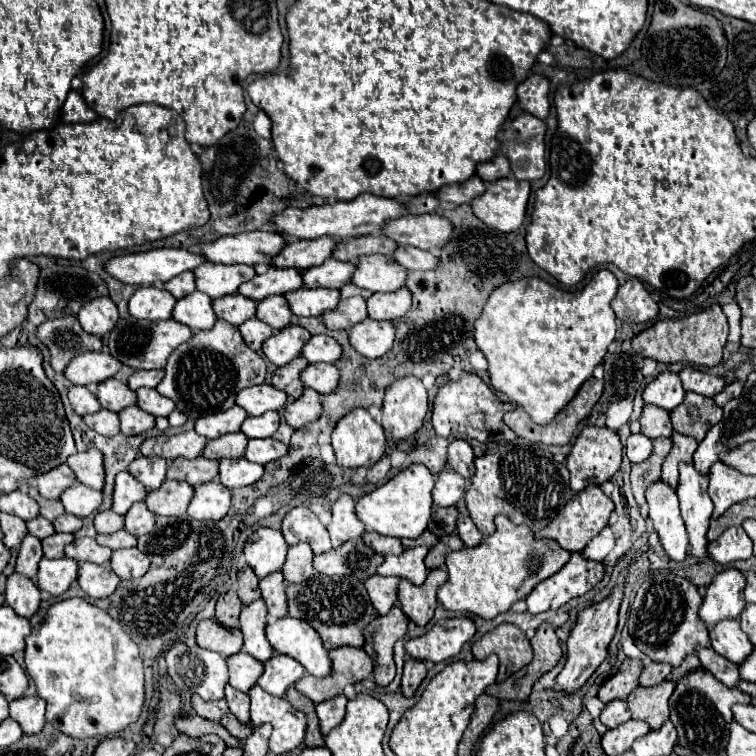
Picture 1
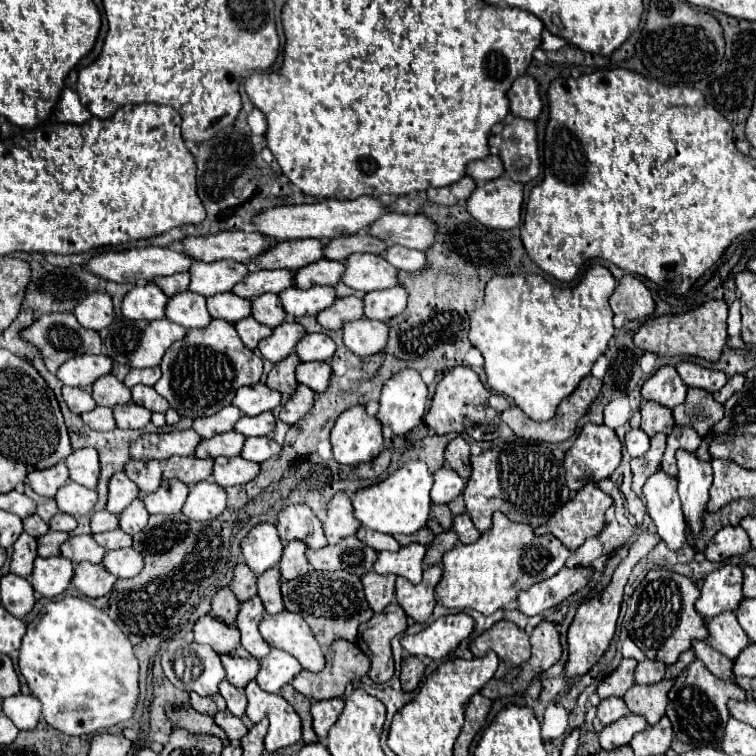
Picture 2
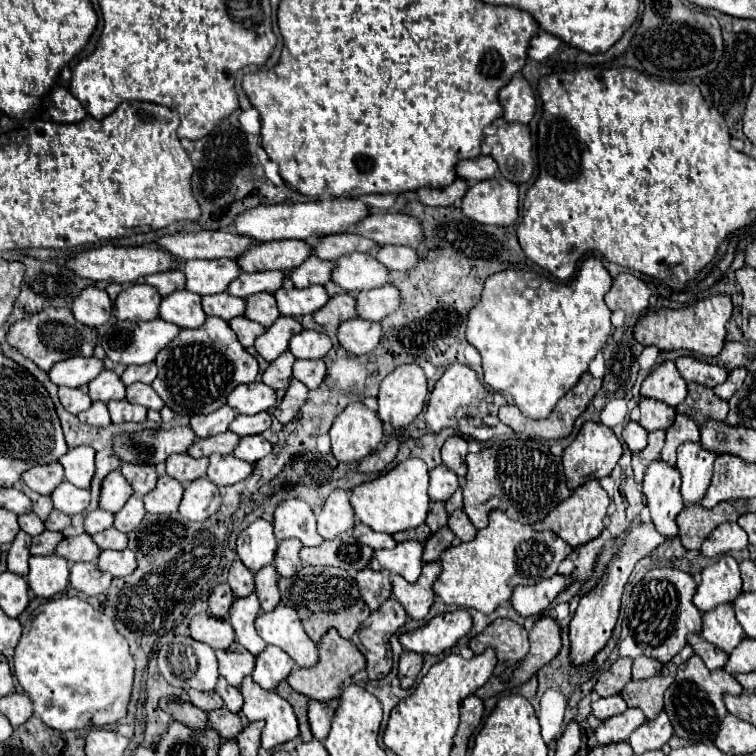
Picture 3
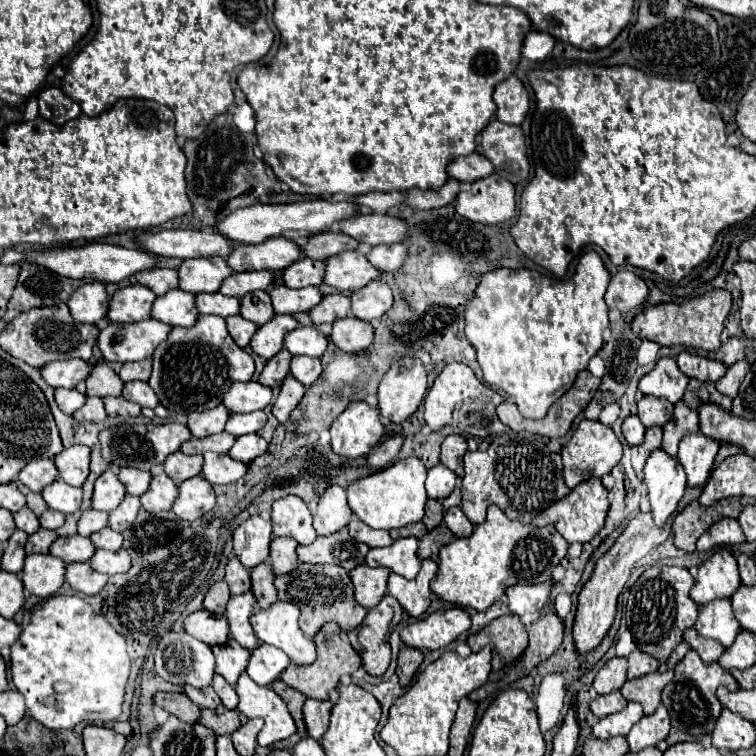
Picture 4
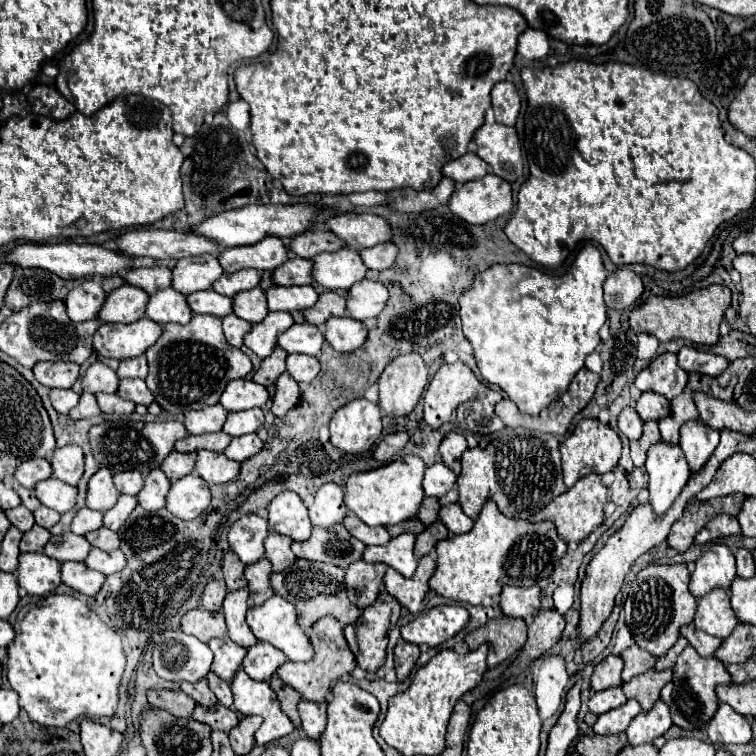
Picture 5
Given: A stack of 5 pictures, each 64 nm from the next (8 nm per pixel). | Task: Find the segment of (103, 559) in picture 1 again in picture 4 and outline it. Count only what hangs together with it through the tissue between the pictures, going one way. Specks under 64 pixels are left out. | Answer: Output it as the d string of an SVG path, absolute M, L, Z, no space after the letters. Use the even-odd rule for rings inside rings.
M80 534L58 538L50 548L50 554L56 558L62 558L66 564L88 562L94 556L94 552L96 552L96 546L92 544L92 540Z

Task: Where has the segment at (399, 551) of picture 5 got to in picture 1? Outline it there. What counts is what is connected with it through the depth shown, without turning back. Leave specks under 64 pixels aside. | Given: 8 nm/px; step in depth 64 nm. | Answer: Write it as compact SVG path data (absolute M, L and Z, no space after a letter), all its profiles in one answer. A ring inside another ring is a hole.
M416 546L410 550L404 550L400 556L386 556L384 562L378 568L380 576L398 576L404 578L416 586L424 584L428 576L428 568L424 564L424 558L428 554L428 548Z

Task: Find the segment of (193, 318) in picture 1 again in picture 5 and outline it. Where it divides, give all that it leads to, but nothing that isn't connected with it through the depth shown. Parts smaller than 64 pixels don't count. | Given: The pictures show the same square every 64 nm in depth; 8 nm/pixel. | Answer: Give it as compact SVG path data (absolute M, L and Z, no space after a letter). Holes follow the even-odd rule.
M164 288L162 292L150 296L150 302L146 306L146 316L158 324L168 324L168 322L188 324L194 312L192 308L188 308L188 300L184 294L176 292L174 288Z

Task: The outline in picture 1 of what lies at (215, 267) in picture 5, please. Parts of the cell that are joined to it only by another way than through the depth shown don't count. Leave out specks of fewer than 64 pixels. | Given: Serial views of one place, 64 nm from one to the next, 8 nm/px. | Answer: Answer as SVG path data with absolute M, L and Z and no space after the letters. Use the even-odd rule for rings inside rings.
M202 264L194 270L196 274L196 288L210 298L220 298L226 294L236 294L242 282L252 280L256 276L252 266L246 264Z

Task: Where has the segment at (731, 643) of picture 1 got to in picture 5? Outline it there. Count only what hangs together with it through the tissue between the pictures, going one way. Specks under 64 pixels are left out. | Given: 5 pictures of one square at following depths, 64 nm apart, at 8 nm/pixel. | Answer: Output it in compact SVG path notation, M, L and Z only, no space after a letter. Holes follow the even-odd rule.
M714 590L698 600L694 626L710 636L726 640L736 628L736 614L732 612L726 590Z

